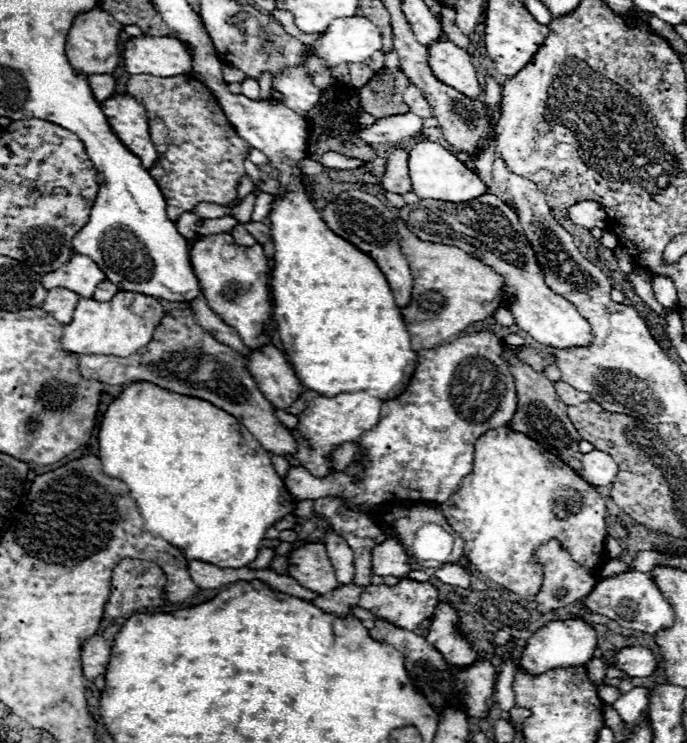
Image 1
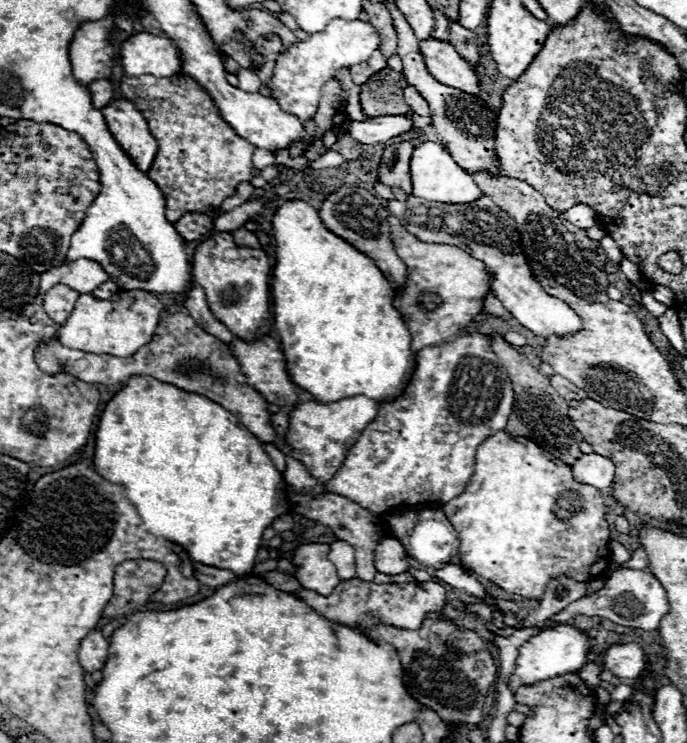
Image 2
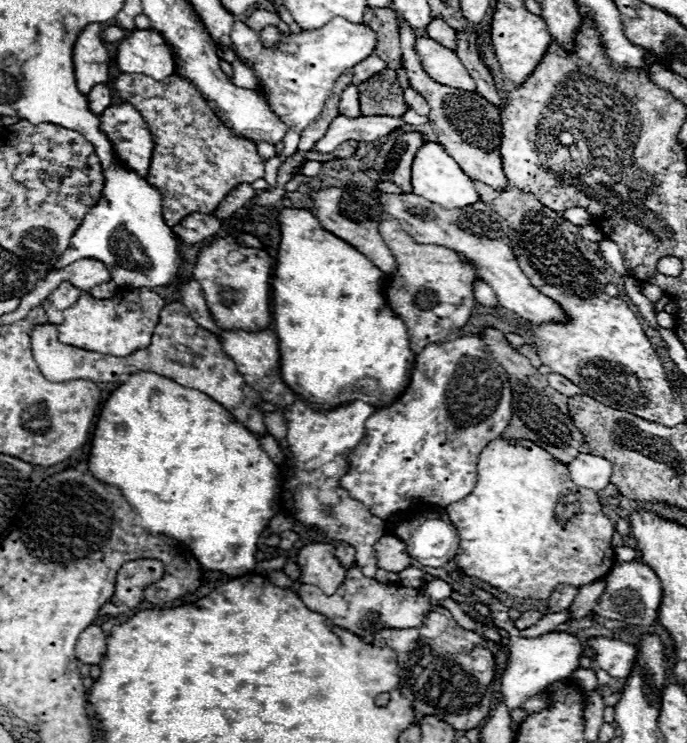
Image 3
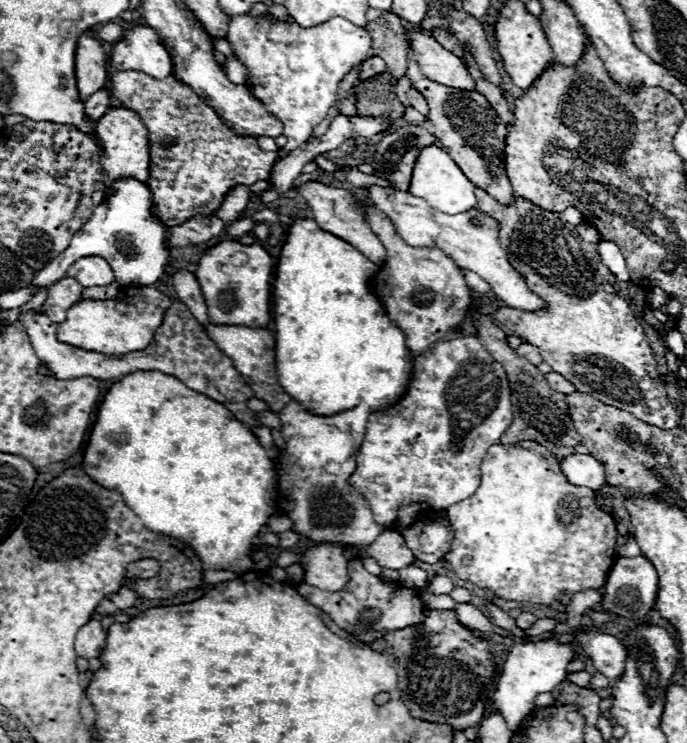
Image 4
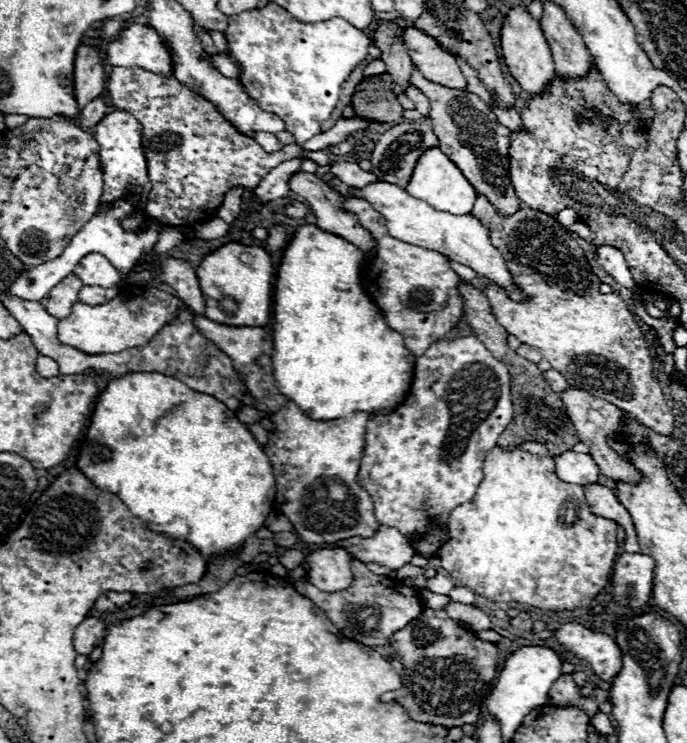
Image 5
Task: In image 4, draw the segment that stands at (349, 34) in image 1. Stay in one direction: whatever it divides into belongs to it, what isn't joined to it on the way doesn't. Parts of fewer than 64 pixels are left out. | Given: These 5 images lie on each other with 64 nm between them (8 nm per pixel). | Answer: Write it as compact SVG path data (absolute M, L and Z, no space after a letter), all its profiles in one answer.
M240 14L232 18L226 40L234 56L250 72L250 92L262 100L268 112L284 122L284 136L288 138L286 152L296 150L310 138L312 128L324 120L334 104L342 76L366 60L372 50L370 32L340 16L322 26L302 28L296 22L288 24L280 18L260 20L258 16Z

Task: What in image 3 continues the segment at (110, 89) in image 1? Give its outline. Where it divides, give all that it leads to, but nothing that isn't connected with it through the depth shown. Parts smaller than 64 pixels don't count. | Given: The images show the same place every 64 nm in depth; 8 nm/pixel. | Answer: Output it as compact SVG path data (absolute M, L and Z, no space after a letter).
M96 84L88 92L88 100L90 100L90 110L94 114L102 114L112 104L112 90L110 90L110 86L108 84Z

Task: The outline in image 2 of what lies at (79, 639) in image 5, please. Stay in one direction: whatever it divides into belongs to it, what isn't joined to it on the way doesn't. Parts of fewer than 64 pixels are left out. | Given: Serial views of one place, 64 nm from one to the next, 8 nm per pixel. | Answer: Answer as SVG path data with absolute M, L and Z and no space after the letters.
M96 630L92 634L88 634L88 638L82 640L82 644L80 644L78 658L80 658L80 666L86 672L102 670L102 666L108 658L108 642L104 640L104 636Z

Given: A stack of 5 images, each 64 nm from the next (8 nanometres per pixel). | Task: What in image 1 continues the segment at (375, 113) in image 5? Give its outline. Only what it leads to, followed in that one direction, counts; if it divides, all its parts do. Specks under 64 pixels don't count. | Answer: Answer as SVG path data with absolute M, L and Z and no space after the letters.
M382 68L368 80L366 86L358 90L358 98L362 108L376 120L394 114L406 114L410 108L404 104L402 94L408 86L410 82L402 70Z

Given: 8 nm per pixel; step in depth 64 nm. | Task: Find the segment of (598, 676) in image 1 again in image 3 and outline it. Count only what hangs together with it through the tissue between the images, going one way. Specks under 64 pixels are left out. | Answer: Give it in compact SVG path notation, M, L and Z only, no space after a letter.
M578 668L570 678L574 678L584 690L596 690L598 688L596 672L592 668Z

